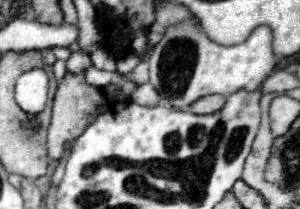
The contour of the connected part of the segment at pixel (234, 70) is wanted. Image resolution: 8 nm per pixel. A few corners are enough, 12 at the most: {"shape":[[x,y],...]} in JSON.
{"shape":[[190,16],[148,56],[160,102],[256,90],[276,70],[272,30],[220,46]]}

